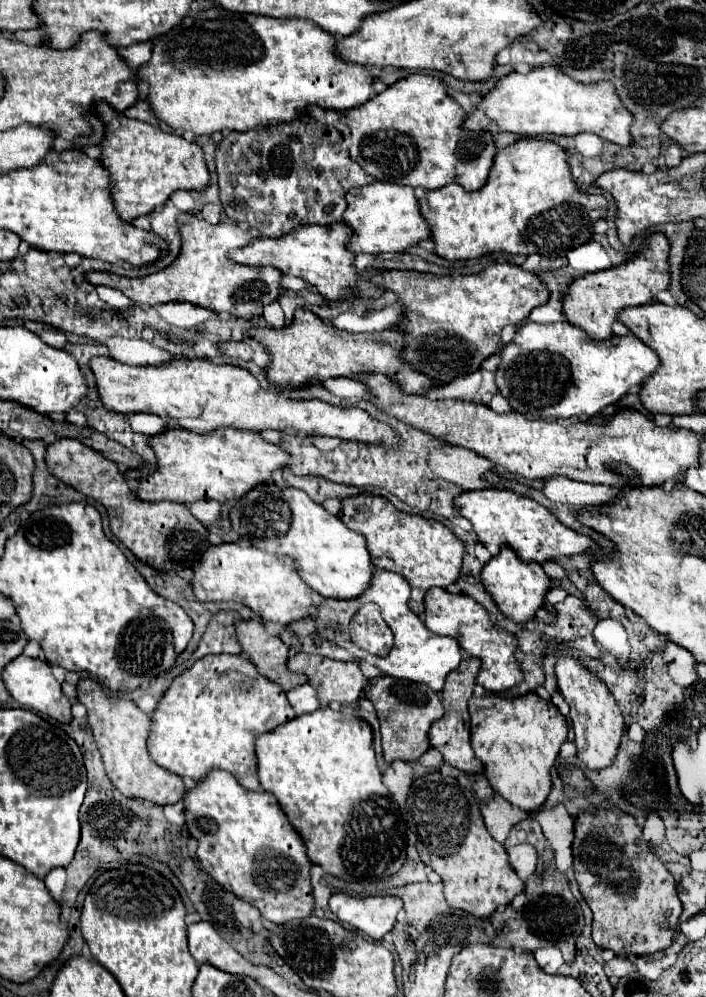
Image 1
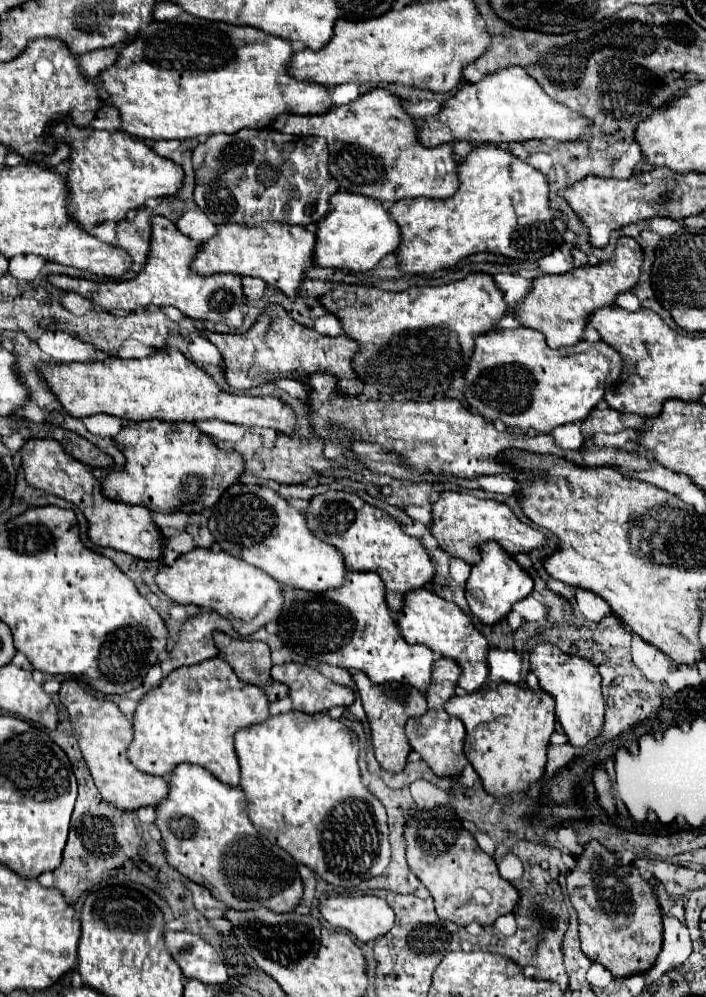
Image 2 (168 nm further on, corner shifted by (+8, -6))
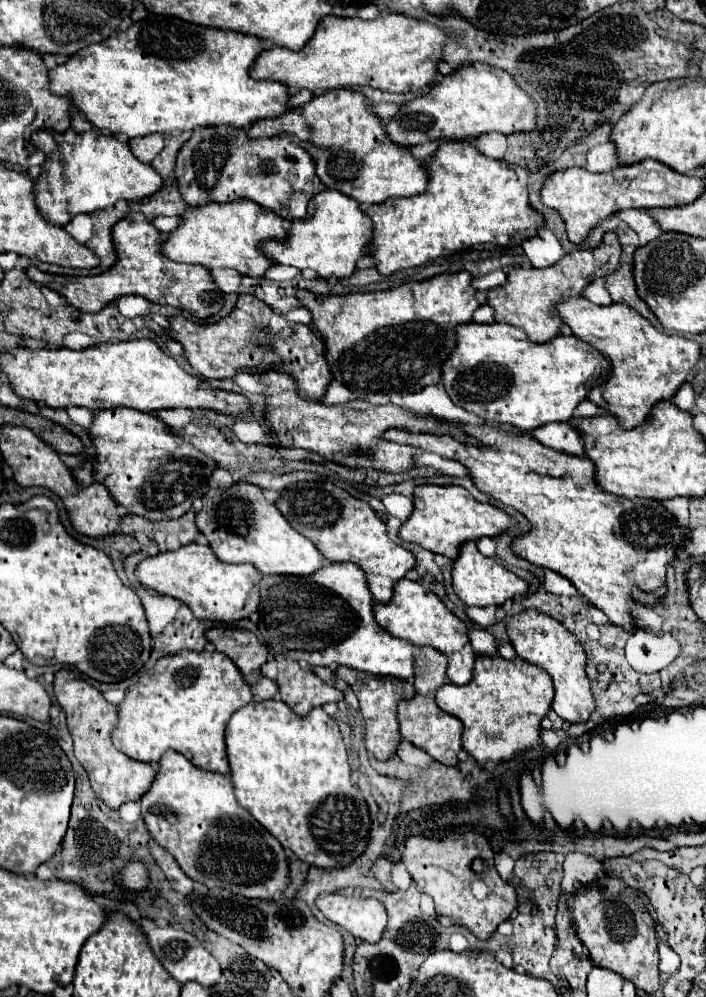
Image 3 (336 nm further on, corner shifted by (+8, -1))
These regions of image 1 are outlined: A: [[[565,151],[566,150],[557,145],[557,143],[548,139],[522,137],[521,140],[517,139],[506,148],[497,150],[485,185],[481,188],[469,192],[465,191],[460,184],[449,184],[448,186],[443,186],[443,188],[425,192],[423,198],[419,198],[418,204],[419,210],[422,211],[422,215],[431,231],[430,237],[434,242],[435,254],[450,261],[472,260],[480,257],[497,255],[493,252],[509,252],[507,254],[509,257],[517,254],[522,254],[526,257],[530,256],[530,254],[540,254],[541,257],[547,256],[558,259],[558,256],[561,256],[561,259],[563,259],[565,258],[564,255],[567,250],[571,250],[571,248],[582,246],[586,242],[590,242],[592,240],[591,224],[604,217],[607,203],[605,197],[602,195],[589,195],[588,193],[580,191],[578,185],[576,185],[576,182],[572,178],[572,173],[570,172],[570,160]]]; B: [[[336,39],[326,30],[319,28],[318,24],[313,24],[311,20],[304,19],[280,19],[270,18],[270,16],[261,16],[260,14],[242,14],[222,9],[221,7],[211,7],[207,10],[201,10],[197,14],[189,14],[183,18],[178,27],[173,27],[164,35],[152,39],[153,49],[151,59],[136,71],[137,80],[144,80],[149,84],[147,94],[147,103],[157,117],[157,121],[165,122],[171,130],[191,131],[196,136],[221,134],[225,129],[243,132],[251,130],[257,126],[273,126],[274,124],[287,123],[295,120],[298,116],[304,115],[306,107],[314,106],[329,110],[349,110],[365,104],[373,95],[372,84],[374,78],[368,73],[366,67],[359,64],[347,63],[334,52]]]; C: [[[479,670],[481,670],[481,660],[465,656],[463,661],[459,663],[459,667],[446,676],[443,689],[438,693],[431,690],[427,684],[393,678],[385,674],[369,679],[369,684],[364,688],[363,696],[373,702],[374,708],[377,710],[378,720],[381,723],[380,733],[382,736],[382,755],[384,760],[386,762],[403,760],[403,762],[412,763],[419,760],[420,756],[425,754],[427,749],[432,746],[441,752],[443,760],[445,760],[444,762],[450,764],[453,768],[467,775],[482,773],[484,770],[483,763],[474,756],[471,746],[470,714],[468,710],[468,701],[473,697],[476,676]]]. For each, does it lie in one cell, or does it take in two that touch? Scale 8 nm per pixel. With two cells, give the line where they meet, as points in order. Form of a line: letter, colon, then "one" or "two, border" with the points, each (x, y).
A: one
B: one
C: two, border (438, 693), (437, 695), (444, 712), (430, 724), (426, 732), (430, 745)

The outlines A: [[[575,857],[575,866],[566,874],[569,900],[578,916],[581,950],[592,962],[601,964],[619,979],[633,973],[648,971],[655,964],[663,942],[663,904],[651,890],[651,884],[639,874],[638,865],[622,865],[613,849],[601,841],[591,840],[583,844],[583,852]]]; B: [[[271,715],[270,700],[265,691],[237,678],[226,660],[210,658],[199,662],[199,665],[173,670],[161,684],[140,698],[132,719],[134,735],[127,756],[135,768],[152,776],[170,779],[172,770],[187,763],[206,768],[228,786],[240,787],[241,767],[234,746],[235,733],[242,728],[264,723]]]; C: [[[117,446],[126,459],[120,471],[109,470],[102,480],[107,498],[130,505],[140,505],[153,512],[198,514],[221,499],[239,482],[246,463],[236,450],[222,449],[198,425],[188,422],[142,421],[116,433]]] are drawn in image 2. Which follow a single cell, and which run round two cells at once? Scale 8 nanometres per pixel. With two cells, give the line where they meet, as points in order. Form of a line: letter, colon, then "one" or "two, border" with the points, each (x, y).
A: one
B: one
C: one

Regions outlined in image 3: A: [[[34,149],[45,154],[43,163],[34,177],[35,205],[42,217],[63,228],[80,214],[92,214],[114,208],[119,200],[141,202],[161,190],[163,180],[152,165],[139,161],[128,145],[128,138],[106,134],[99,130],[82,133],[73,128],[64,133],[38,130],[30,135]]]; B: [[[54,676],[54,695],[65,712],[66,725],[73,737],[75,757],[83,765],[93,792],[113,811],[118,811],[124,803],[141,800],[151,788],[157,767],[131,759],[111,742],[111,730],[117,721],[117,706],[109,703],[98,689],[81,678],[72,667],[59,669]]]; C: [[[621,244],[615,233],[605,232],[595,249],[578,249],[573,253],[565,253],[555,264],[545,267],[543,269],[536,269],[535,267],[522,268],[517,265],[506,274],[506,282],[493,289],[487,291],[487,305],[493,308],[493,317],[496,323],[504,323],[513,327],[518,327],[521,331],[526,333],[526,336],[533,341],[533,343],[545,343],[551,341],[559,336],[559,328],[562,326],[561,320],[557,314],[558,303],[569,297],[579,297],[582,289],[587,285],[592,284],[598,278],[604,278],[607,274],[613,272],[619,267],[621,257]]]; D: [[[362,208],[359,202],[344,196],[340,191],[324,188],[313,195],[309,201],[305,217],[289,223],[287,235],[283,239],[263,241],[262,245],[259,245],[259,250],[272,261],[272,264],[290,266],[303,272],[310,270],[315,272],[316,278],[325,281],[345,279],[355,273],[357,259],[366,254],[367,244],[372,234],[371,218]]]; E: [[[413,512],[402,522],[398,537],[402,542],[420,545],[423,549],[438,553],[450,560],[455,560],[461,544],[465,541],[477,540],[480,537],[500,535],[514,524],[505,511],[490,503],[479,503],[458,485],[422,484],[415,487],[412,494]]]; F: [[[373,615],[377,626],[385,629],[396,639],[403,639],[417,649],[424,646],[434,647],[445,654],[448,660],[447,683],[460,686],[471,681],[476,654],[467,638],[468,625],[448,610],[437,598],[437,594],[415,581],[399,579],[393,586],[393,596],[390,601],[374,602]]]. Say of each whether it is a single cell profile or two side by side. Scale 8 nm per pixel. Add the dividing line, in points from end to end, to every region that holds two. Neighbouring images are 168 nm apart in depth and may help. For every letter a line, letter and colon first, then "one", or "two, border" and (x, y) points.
A: one
B: one
C: one
D: one
E: one
F: one

